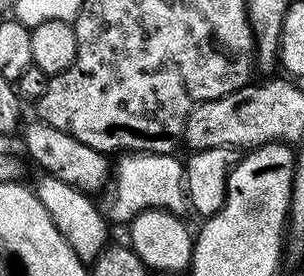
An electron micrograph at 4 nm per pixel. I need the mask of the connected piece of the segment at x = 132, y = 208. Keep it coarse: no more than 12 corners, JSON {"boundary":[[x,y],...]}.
{"boundary":[[174,153],[119,154],[112,167],[111,224],[142,211],[181,216],[184,163]]}

